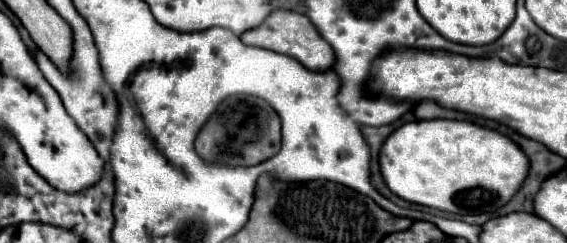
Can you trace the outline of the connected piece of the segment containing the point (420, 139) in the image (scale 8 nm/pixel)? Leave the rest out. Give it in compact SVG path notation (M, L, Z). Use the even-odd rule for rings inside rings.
M411 121L395 129L379 151L385 185L397 197L449 213L489 213L503 207L521 187L529 161L505 135L469 121Z

